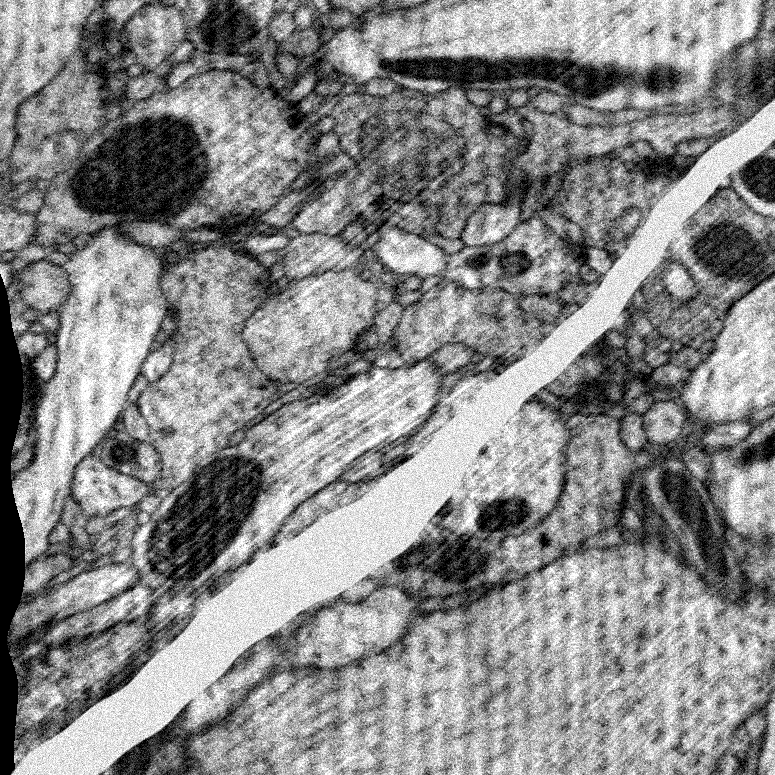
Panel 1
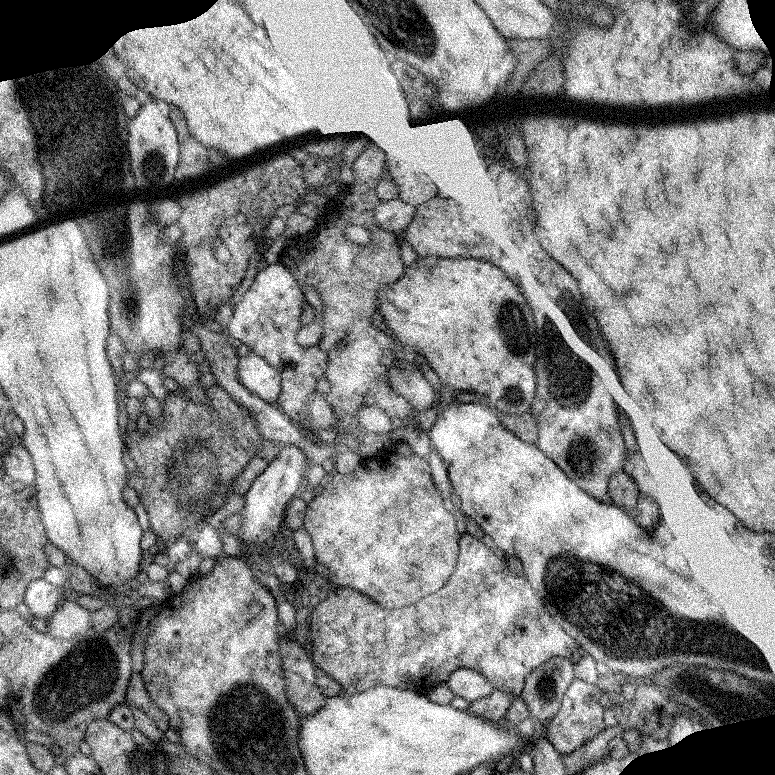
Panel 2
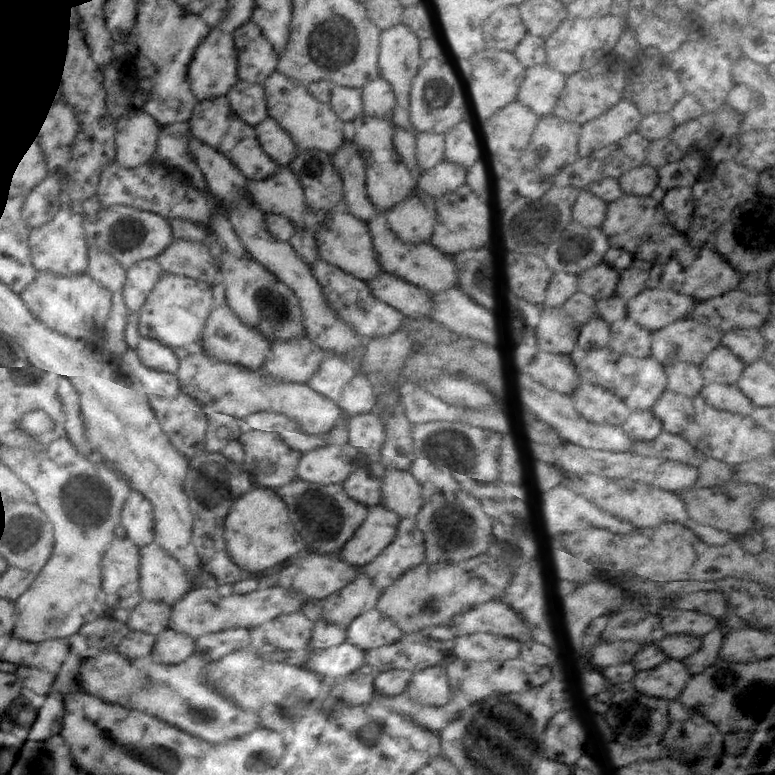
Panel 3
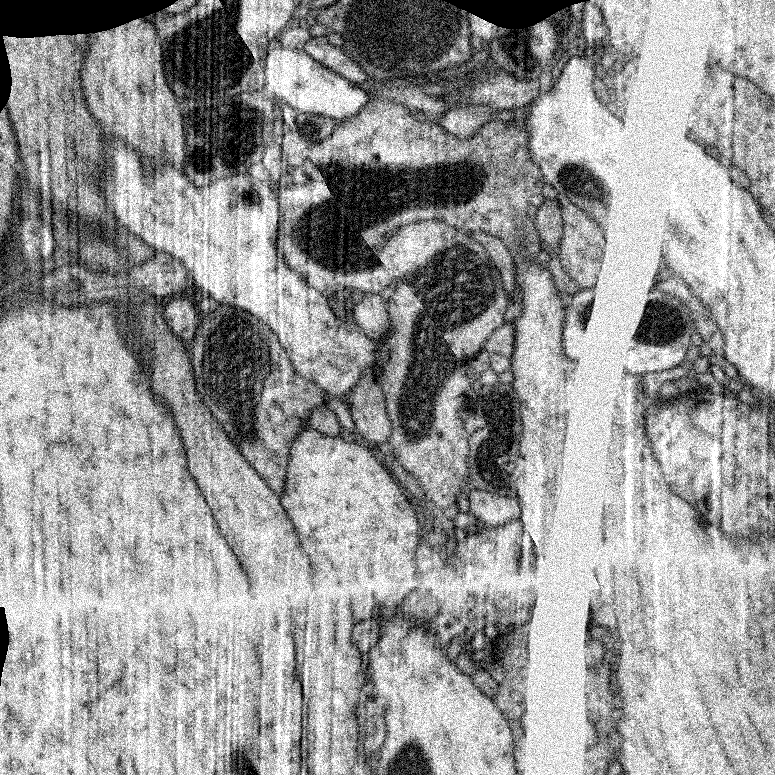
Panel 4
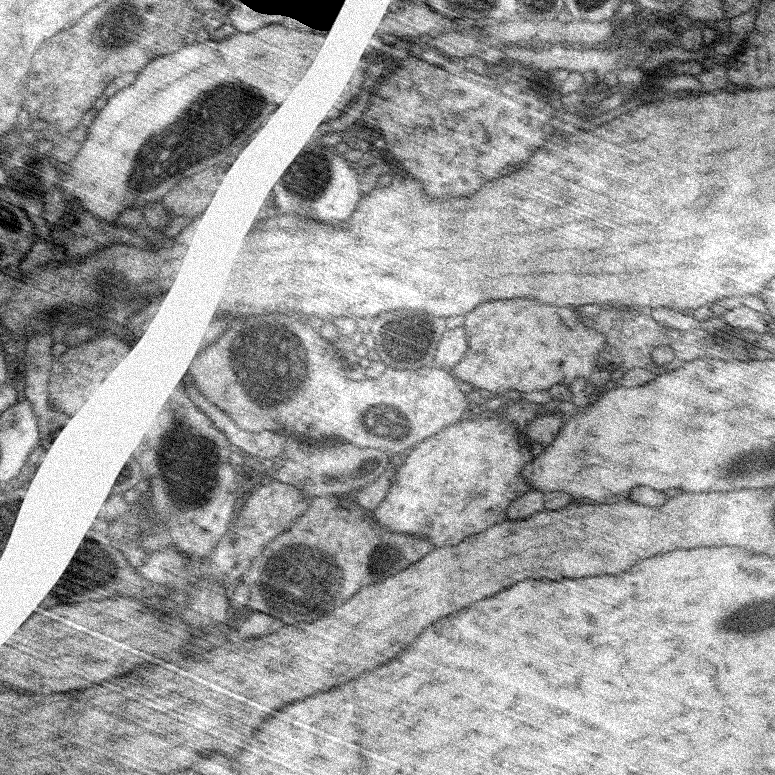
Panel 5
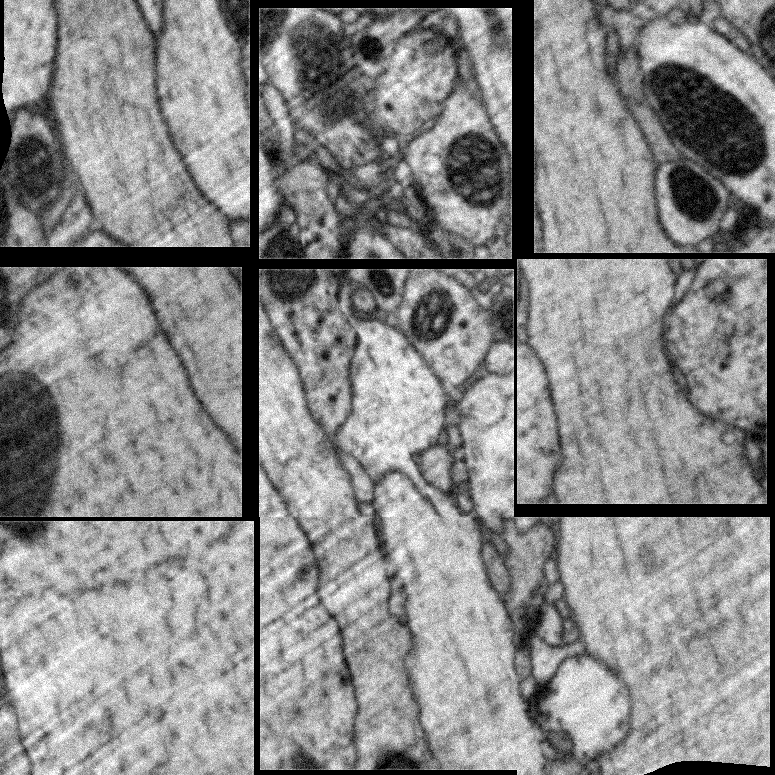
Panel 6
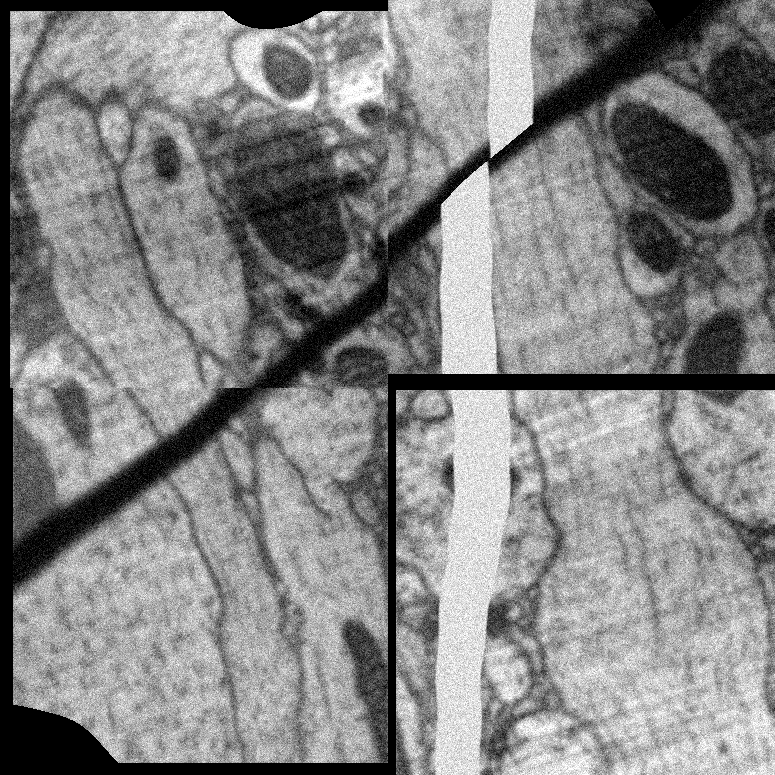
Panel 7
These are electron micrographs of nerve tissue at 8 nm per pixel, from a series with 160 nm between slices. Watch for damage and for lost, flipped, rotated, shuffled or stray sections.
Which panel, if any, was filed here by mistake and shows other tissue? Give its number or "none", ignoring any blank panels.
3

